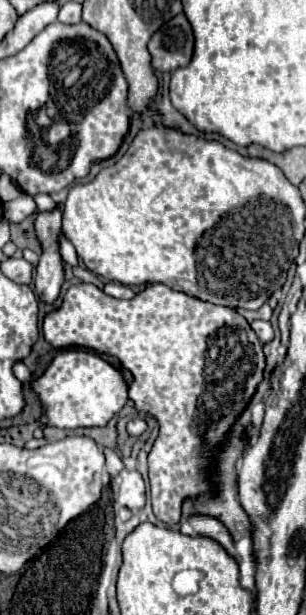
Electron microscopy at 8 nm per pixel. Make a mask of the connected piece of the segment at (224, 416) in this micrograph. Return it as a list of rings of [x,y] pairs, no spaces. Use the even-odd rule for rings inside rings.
[[[75,284],[65,292],[61,306],[45,314],[43,338],[55,348],[81,346],[99,354],[111,354],[119,358],[123,368],[133,374],[129,398],[135,402],[137,412],[147,412],[159,422],[159,438],[149,452],[149,488],[153,512],[161,522],[177,524],[181,516],[181,500],[207,492],[211,484],[207,472],[211,458],[209,450],[223,440],[223,434],[229,430],[233,418],[245,408],[263,376],[263,344],[251,330],[249,322],[227,306],[203,302],[165,284],[151,284],[133,300],[117,300],[93,284]],[[205,438],[207,450],[201,452]]]

